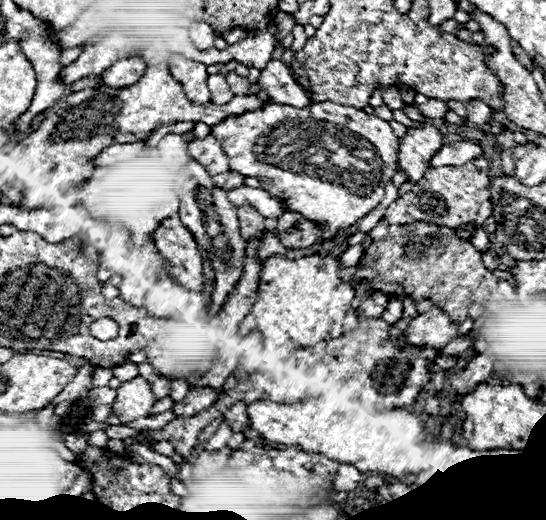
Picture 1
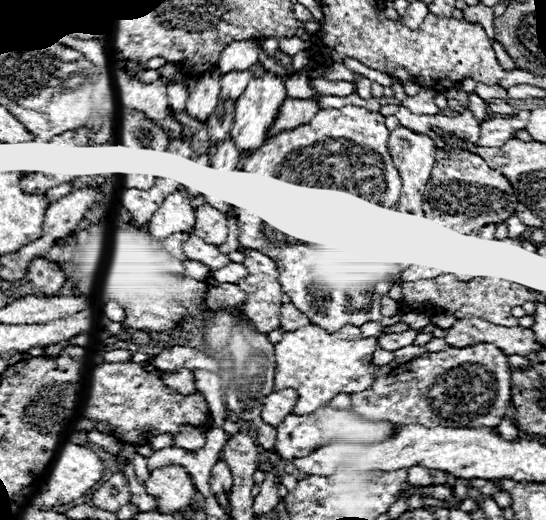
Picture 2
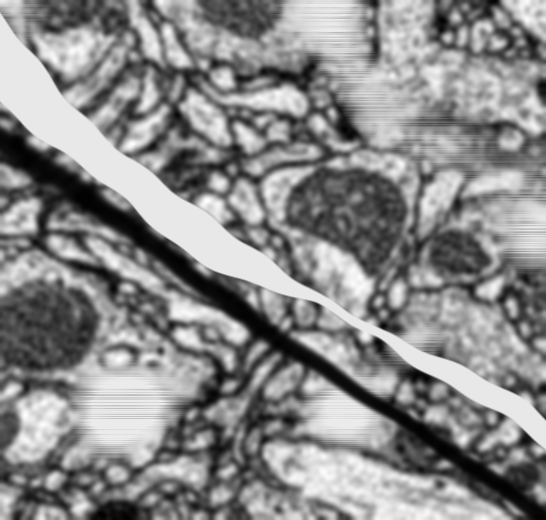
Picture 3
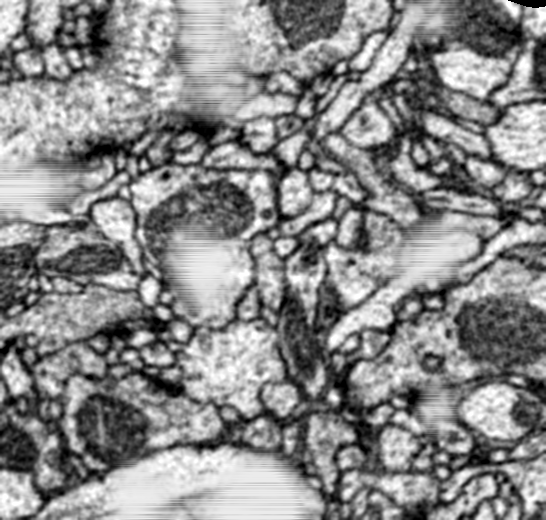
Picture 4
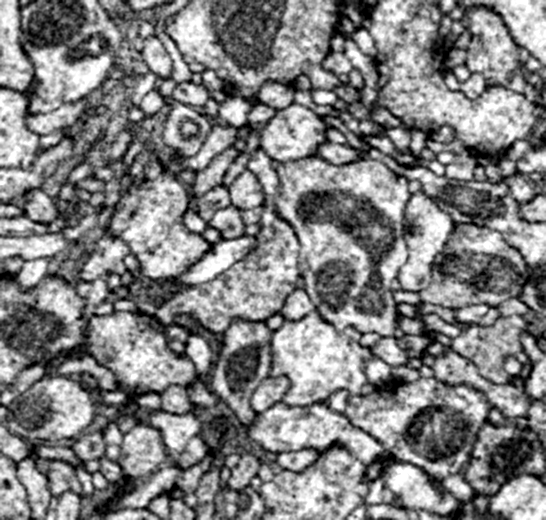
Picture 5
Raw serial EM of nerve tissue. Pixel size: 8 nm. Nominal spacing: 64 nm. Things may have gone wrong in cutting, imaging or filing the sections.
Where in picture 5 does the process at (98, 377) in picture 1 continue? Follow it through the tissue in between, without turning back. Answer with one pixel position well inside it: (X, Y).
(93, 447)

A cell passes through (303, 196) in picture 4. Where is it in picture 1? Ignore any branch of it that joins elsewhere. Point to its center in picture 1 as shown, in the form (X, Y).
(206, 151)

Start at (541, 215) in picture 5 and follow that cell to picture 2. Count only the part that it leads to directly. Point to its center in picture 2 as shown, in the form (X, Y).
(495, 132)

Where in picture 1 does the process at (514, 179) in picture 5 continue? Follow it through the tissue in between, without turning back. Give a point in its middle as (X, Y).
(478, 113)

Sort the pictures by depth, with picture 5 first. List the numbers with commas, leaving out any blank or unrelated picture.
5, 2, 4, 3, 1

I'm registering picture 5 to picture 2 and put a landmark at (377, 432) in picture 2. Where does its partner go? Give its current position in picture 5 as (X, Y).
(354, 446)

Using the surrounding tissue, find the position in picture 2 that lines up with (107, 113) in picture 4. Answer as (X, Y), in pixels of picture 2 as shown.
(386, 51)

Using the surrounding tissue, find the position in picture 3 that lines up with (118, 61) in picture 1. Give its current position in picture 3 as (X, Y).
(129, 115)

